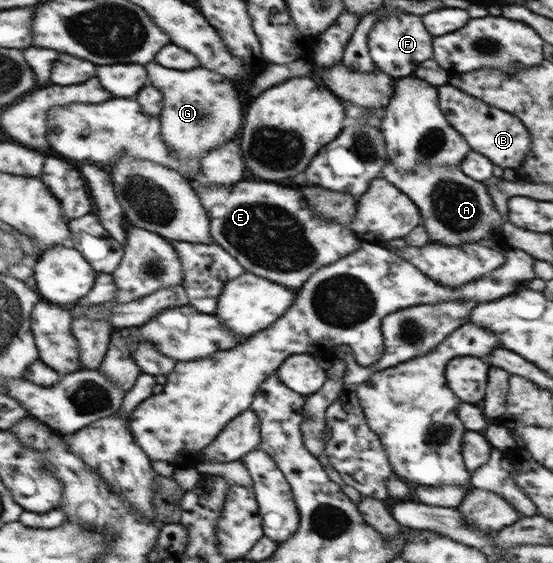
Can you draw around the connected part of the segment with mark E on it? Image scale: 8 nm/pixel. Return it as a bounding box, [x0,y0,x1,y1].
[189,178,361,290]

